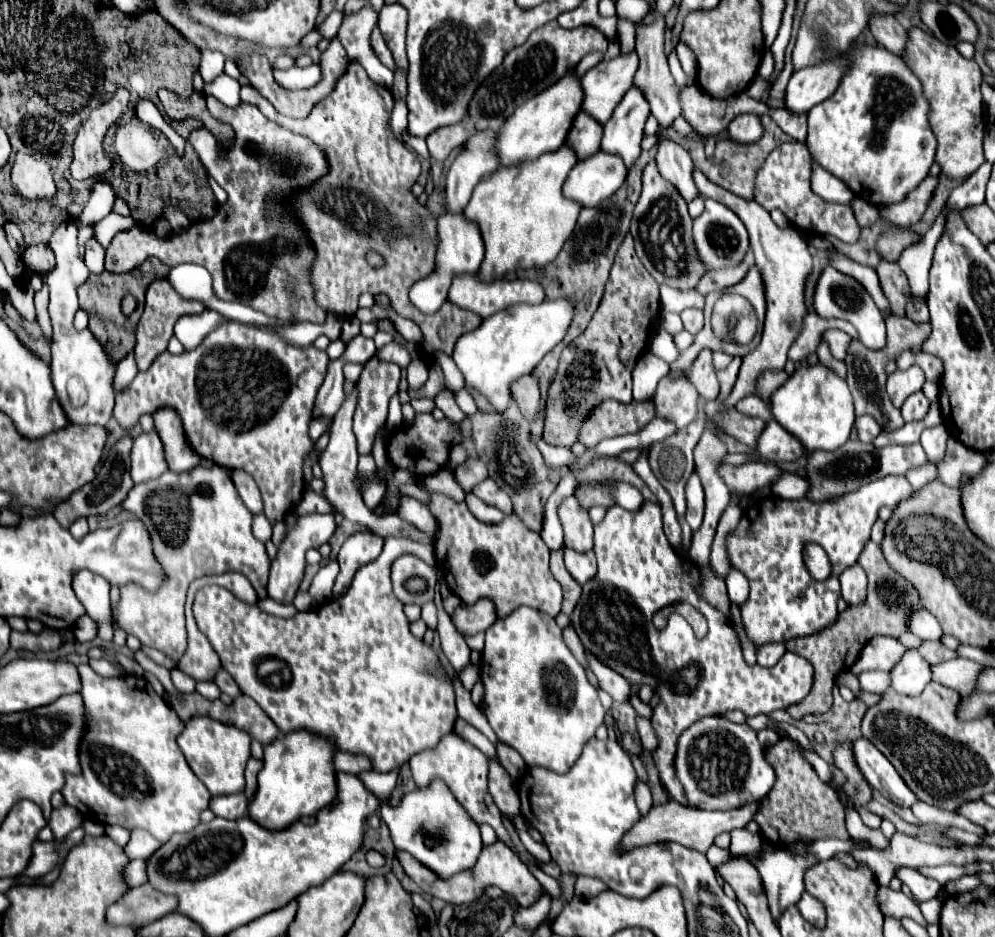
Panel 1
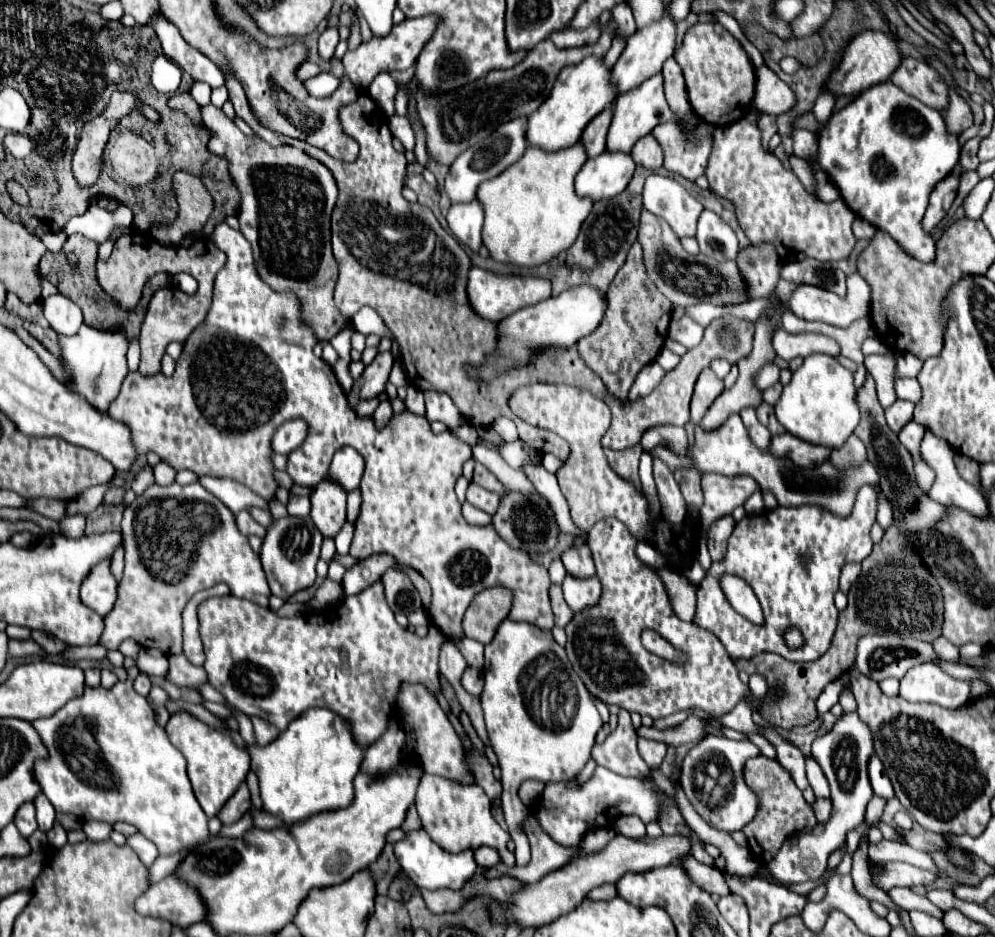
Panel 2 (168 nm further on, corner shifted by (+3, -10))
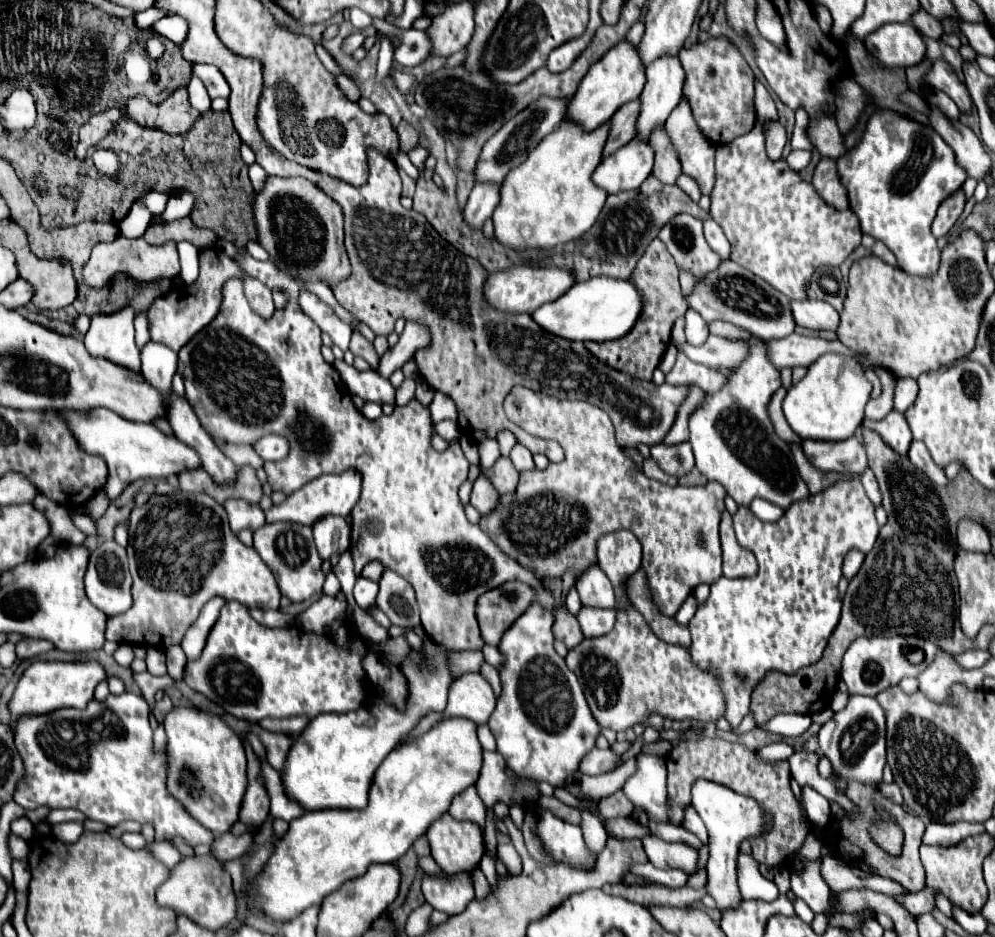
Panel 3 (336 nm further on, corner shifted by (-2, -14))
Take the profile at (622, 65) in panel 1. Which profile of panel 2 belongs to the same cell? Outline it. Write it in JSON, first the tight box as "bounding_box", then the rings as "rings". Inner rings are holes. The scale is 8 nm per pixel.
{"bounding_box":[611,12,675,96],"rings":[[[665,12],[661,22],[655,22],[651,26],[647,26],[645,30],[639,30],[637,34],[633,34],[627,40],[627,46],[625,46],[623,54],[619,56],[619,60],[611,68],[611,84],[617,92],[617,96],[627,92],[627,90],[637,88],[639,84],[649,80],[653,74],[659,74],[663,62],[673,54],[673,48],[675,48],[675,24],[669,18],[669,14]]]}

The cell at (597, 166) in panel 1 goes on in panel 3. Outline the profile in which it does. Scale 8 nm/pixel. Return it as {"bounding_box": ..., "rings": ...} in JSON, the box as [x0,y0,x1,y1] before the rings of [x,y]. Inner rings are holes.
{"bounding_box":[594,140,654,194],"rings":[[[632,140],[610,158],[604,158],[594,172],[594,184],[604,188],[608,194],[622,190],[636,190],[652,172],[654,148],[648,142]]]}

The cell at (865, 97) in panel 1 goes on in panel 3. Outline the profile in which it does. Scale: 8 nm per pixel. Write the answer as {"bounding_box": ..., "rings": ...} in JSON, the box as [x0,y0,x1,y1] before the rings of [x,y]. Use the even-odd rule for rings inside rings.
{"bounding_box":[838,112,966,276],"rings":[[[878,112],[868,120],[862,142],[838,160],[838,174],[844,188],[848,190],[850,210],[858,216],[862,232],[882,240],[894,252],[904,272],[914,276],[932,276],[940,262],[940,250],[936,246],[936,238],[930,232],[932,220],[940,202],[952,192],[960,190],[966,180],[966,172],[956,164],[954,150],[950,150],[942,136],[936,134],[936,130],[924,128],[922,124],[908,118],[892,116],[892,112]]]}

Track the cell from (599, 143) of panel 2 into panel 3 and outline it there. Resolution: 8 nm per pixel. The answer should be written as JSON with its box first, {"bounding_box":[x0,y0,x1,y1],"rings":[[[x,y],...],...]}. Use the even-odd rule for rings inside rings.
{"bounding_box":[604,100,638,158],"rings":[[[638,100],[626,102],[612,118],[612,130],[604,148],[604,158],[634,138],[634,122],[638,120]]]}

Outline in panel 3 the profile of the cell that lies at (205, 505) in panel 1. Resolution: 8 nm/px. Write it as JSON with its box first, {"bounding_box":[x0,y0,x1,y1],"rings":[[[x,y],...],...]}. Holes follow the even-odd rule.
{"bounding_box":[106,494,280,648],"rings":[[[152,494],[144,506],[136,506],[130,514],[130,540],[126,550],[128,562],[134,562],[134,604],[128,612],[108,618],[106,640],[120,644],[130,642],[138,646],[154,644],[158,648],[180,644],[184,632],[198,618],[202,606],[214,596],[262,610],[278,610],[280,606],[280,590],[270,574],[270,568],[262,562],[262,558],[258,558],[254,548],[244,546],[238,540],[228,526],[224,506],[214,502],[208,494]]]}

